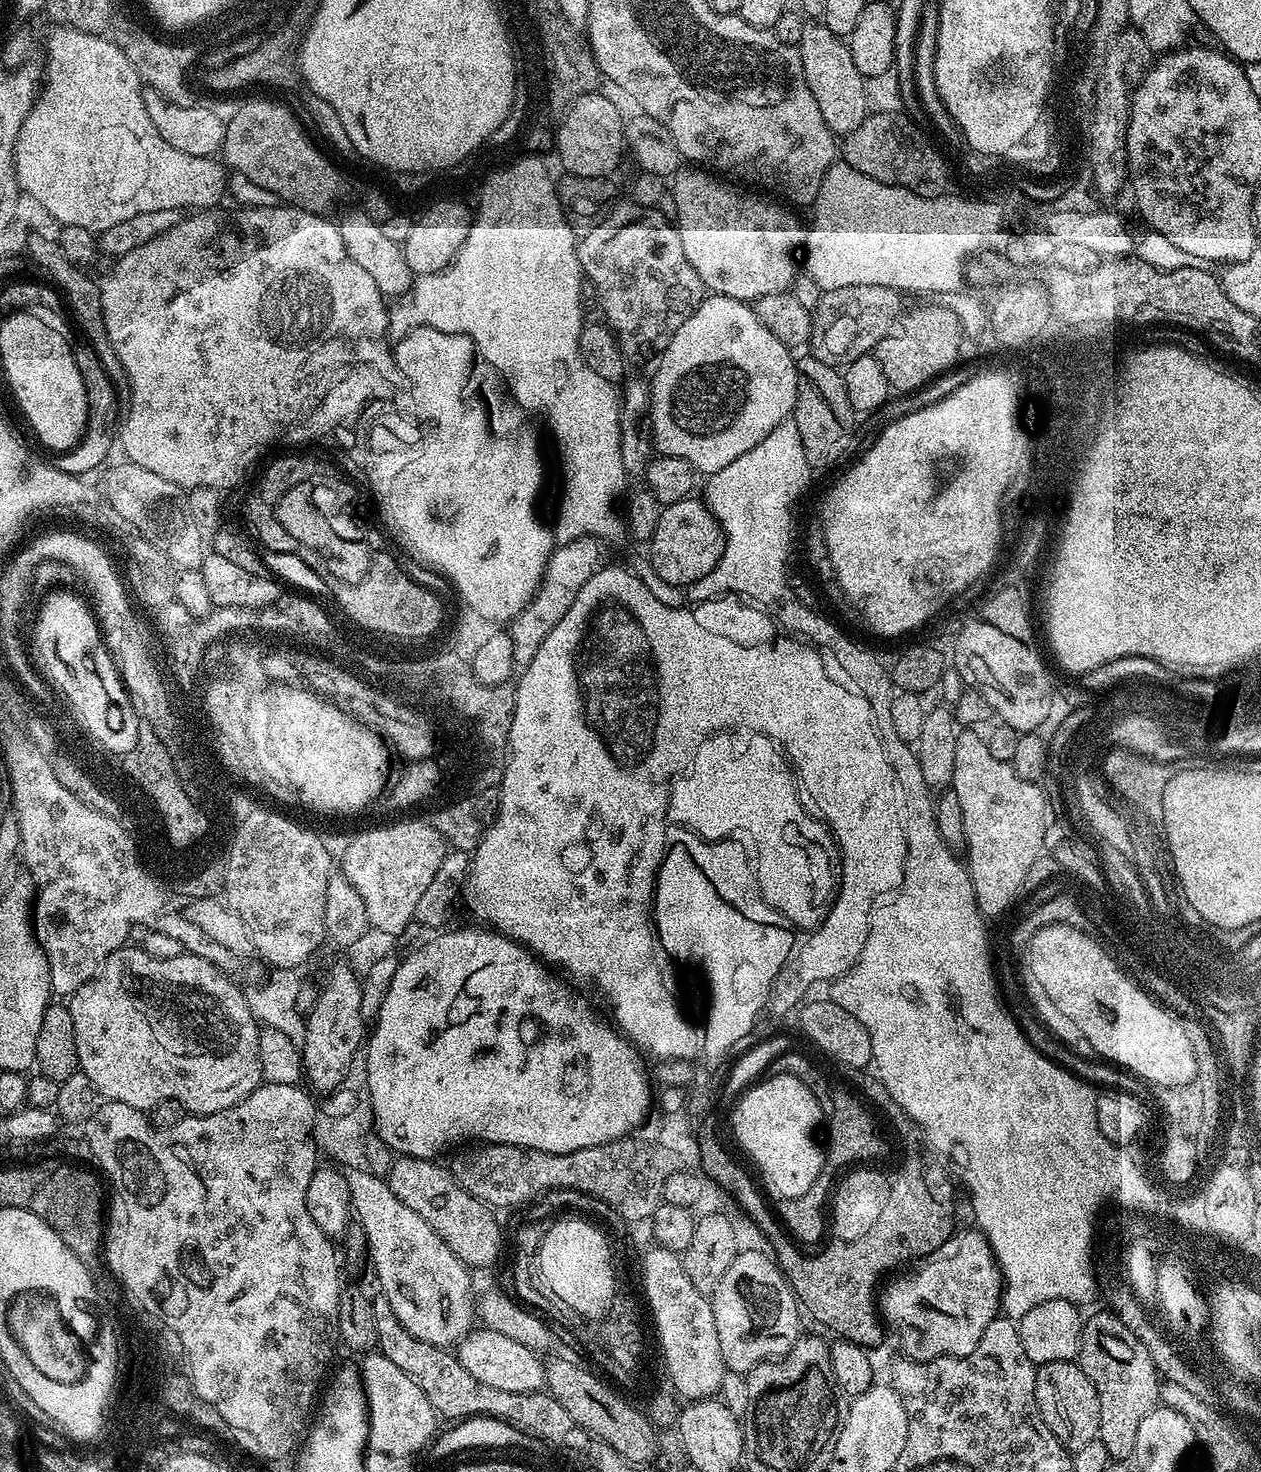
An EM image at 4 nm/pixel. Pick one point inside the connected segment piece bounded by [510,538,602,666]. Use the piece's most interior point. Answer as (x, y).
(572, 564)

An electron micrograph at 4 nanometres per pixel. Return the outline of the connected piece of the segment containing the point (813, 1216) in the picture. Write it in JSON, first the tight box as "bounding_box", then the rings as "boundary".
{"bounding_box":[778,1086,874,1245],"boundary":[[[842,1086],[836,1087],[836,1100],[830,1100],[830,1096],[822,1097],[823,1104],[836,1104],[836,1108],[831,1111],[832,1143],[831,1156],[828,1156],[827,1168],[824,1168],[824,1175],[819,1176],[813,1185],[810,1186],[810,1190],[794,1201],[794,1206],[784,1206],[784,1209],[778,1212],[779,1223],[786,1229],[787,1235],[801,1245],[816,1244],[820,1239],[822,1239],[821,1241],[825,1239],[826,1216],[825,1213],[823,1216],[816,1208],[823,1206],[824,1199],[826,1199],[825,1204],[829,1199],[830,1189],[834,1184],[833,1180],[830,1179],[830,1170],[836,1168],[837,1165],[843,1164],[845,1161],[855,1165],[859,1163],[859,1159],[862,1156],[869,1156],[871,1151],[874,1150],[873,1135],[870,1134],[870,1128],[866,1126],[866,1118],[863,1117],[864,1112],[860,1112],[860,1108],[855,1107],[856,1099],[857,1097],[851,1091],[848,1091],[847,1094],[842,1094]]]}

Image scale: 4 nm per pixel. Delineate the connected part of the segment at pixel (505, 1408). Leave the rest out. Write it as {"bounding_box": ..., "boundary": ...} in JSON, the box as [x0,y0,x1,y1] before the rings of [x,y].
{"bounding_box":[371,1294,573,1440],"boundary":[[[383,1294],[373,1295],[371,1303],[374,1326],[377,1327],[378,1350],[390,1358],[390,1362],[394,1362],[394,1366],[398,1366],[398,1370],[402,1370],[402,1374],[406,1374],[406,1378],[410,1378],[414,1386],[422,1390],[422,1394],[426,1394],[426,1402],[434,1406],[437,1417],[444,1419],[445,1416],[448,1422],[457,1422],[472,1416],[489,1416],[513,1424],[533,1438],[541,1436],[544,1440],[566,1440],[566,1430],[573,1425],[572,1419],[547,1391],[511,1392],[486,1386],[486,1382],[478,1382],[478,1378],[473,1378],[466,1371],[466,1366],[462,1366],[462,1362],[458,1362],[458,1358],[449,1349],[412,1337],[395,1317],[390,1302]]]}

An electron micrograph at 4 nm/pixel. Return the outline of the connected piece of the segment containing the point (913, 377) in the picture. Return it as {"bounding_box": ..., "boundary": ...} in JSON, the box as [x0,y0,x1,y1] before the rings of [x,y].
{"bounding_box":[874,306,956,392],"boundary":[[[913,306],[901,315],[898,327],[877,342],[874,355],[882,366],[882,374],[886,374],[889,389],[912,392],[956,364],[953,359],[956,355],[956,342],[946,342],[946,338],[940,336],[940,322],[924,320],[924,311],[919,306]]]}

